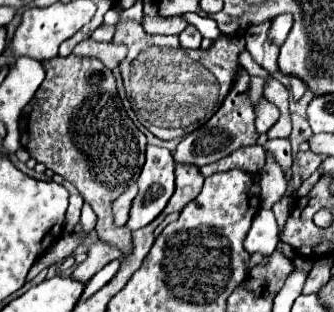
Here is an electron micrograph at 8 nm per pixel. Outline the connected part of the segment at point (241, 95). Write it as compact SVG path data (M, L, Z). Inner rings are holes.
M241 70L237 82L233 84L231 92L227 94L227 98L225 98L223 106L217 110L217 114L207 124L203 124L201 128L187 134L179 142L173 156L175 156L175 162L207 166L207 164L213 164L213 162L225 158L227 154L235 152L237 148L257 144L257 138L259 138L259 134L255 130L255 104L249 100L249 74L245 70Z

